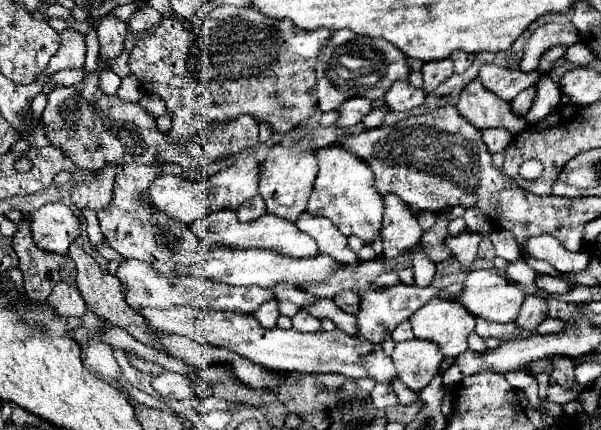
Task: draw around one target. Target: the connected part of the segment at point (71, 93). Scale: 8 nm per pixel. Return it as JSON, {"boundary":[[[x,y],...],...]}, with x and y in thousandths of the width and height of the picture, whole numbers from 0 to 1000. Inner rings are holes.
{"boundary":[[[170,42],[163,60],[163,98],[166,126],[176,135],[163,135],[163,153],[150,167],[133,195],[90,205],[80,219],[77,256],[70,260],[70,288],[87,340],[103,344],[110,363],[123,372],[123,381],[136,395],[163,395],[176,381],[253,381],[253,377],[290,377],[306,391],[333,391],[346,386],[363,367],[399,353],[403,344],[419,344],[429,330],[429,284],[419,270],[396,270],[376,279],[369,288],[356,288],[353,307],[339,321],[296,326],[283,330],[280,307],[266,307],[260,293],[260,274],[246,265],[233,242],[210,237],[193,219],[173,219],[166,209],[166,167],[173,153],[186,153],[190,135],[206,116],[210,56],[193,42]]]}

